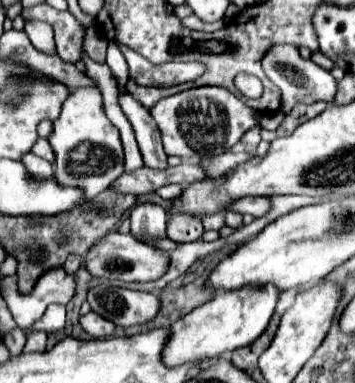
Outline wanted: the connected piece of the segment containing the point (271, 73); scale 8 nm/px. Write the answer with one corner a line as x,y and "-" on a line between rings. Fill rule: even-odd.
275,44
263,58
263,70
267,78
281,90
281,110
289,112
297,104
313,104
313,102
335,102
337,94
337,80
331,76
329,70
317,66
313,60
303,60
299,50
289,44

